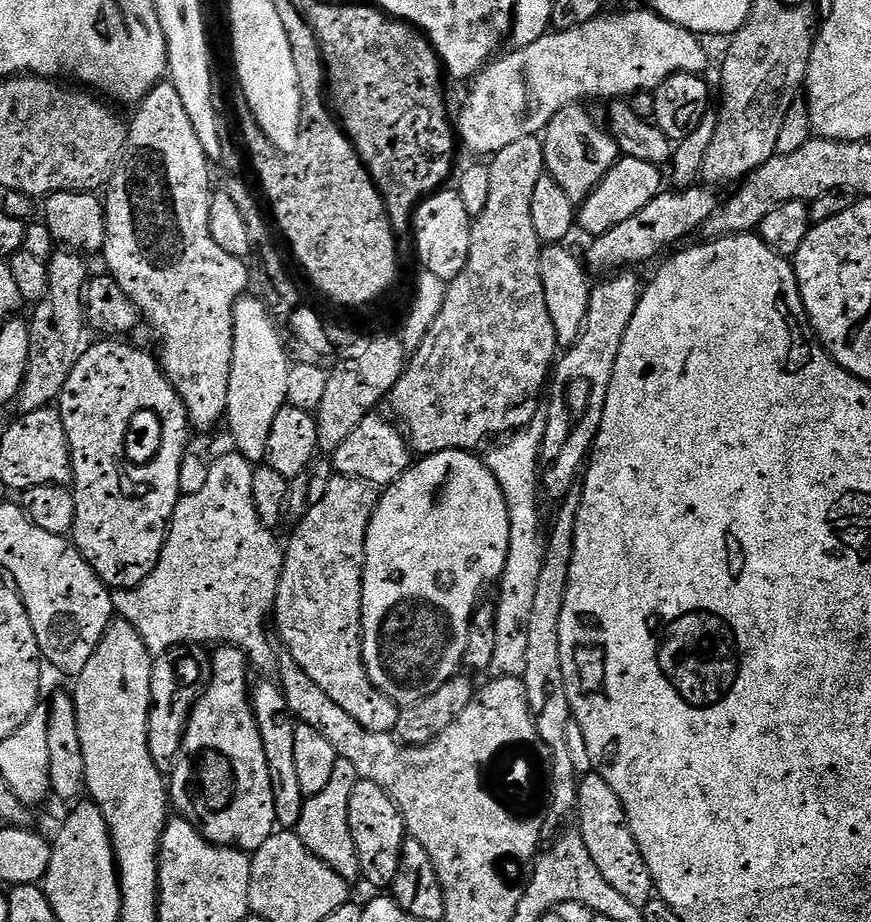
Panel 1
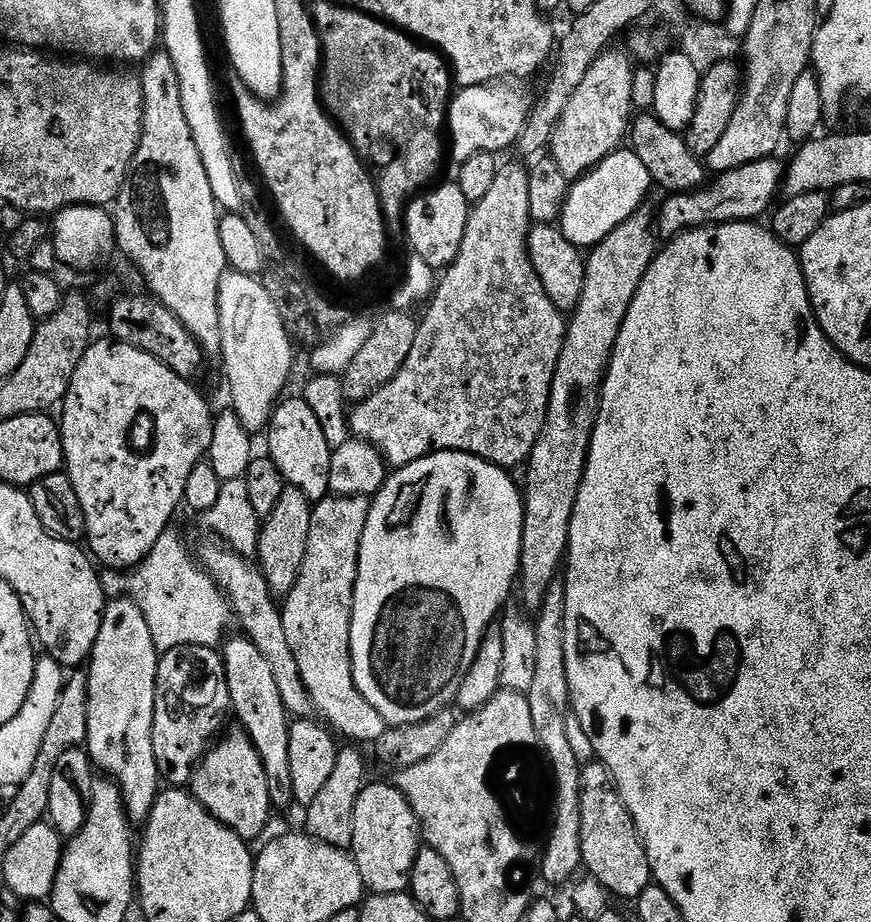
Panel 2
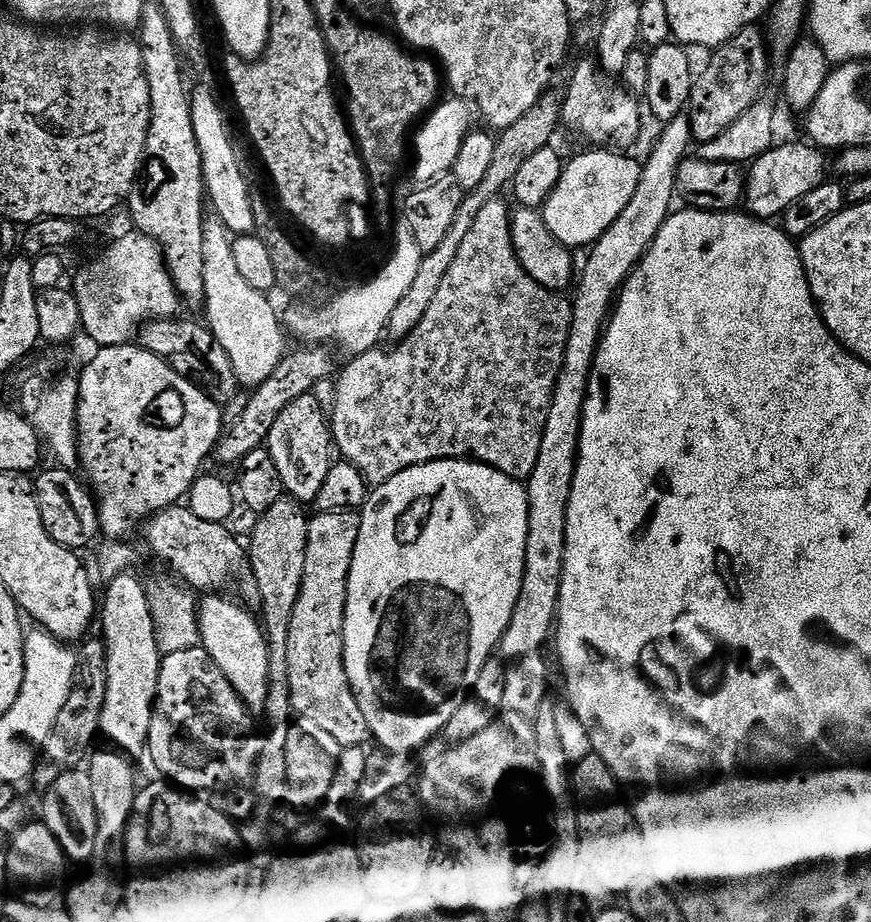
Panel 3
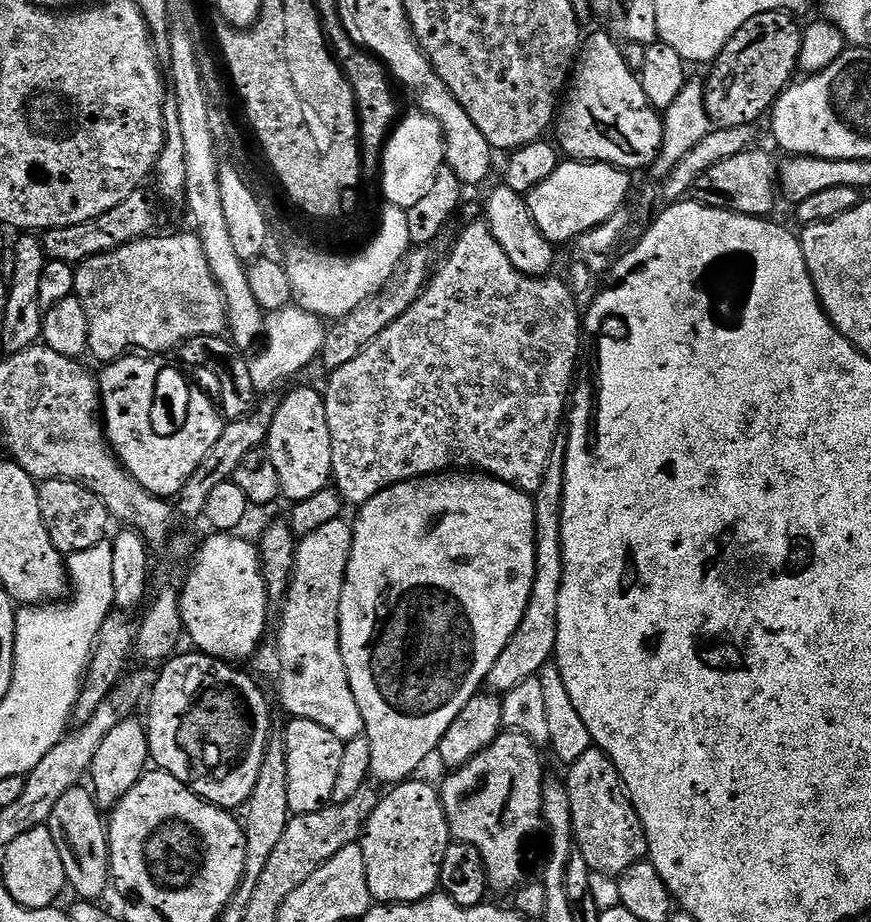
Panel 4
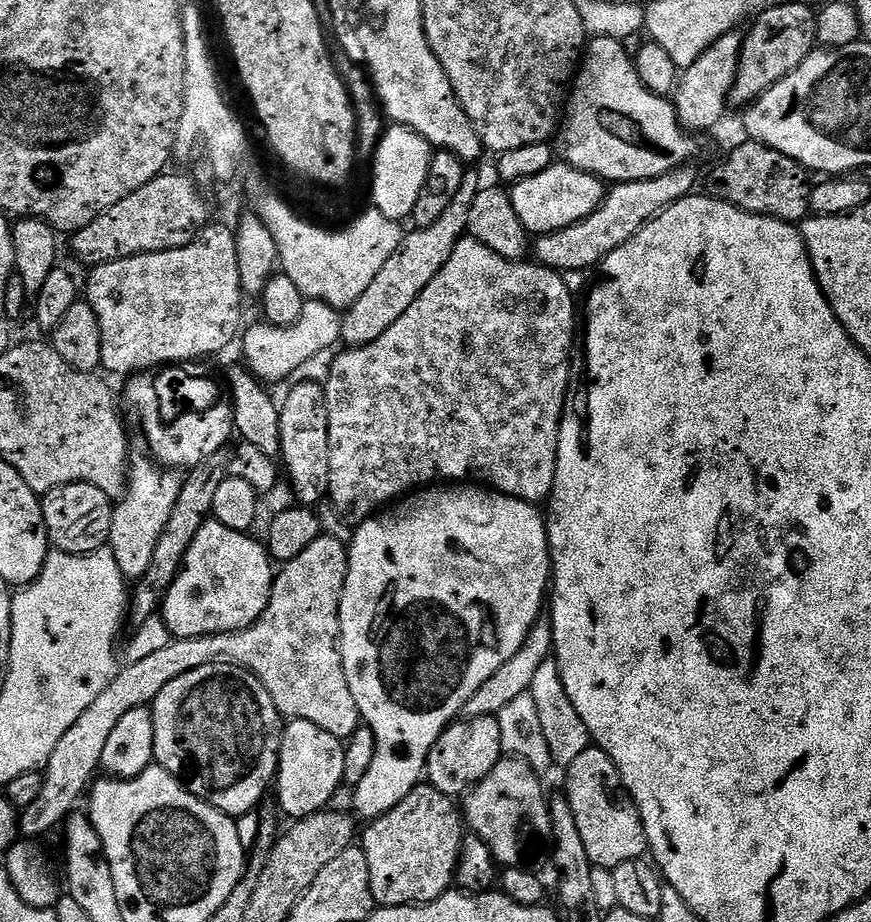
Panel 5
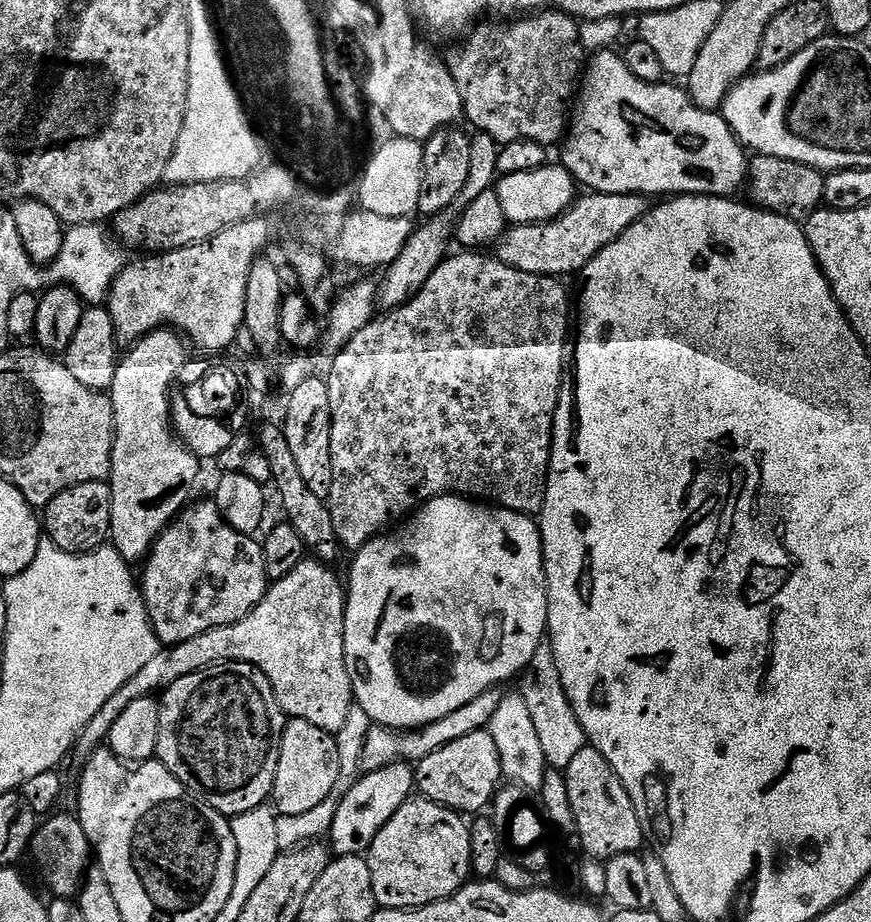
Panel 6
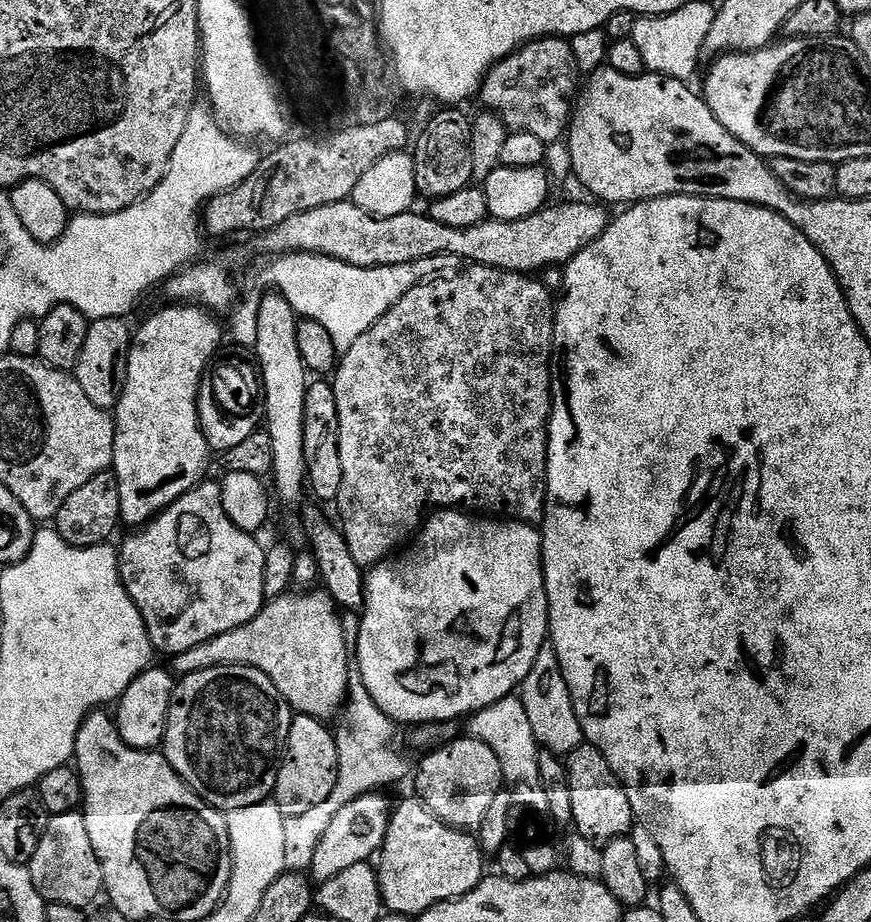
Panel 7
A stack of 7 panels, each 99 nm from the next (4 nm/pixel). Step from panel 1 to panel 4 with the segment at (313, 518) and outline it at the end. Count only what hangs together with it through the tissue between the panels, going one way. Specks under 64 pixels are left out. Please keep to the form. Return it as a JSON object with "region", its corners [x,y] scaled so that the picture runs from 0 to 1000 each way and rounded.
{"region":[[[397,564],[374,566],[341,589],[335,630],[324,652],[326,665],[317,690],[317,751],[323,766],[332,778],[365,783],[396,805],[419,797],[416,770],[402,748],[390,704],[390,654],[404,600],[405,569]]]}

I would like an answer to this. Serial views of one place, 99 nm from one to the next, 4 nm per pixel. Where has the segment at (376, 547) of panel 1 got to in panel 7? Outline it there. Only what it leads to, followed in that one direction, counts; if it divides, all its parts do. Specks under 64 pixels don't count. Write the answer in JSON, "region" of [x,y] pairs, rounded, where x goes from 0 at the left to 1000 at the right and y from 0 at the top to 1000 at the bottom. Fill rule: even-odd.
{"region":[[[501,553],[488,563],[472,592],[421,617],[418,658],[413,668],[413,687],[406,704],[406,719],[416,727],[416,740],[420,740],[425,757],[429,757],[434,767],[454,781],[456,786],[486,787],[497,783],[524,783],[527,782],[527,777],[541,778],[558,766],[589,754],[600,742],[604,731],[608,731],[613,714],[618,714],[629,693],[629,642],[625,639],[621,578],[612,569],[599,568],[595,564],[548,562],[533,553]],[[435,858],[423,859],[419,863],[406,866],[406,870],[397,870],[397,874],[383,883],[374,905],[370,905],[370,913],[365,913],[365,923],[361,925],[356,943],[357,953],[364,960],[373,959],[383,952],[383,948],[402,944],[402,939],[424,936],[441,915],[447,884],[448,872],[445,874],[444,866]]]}

